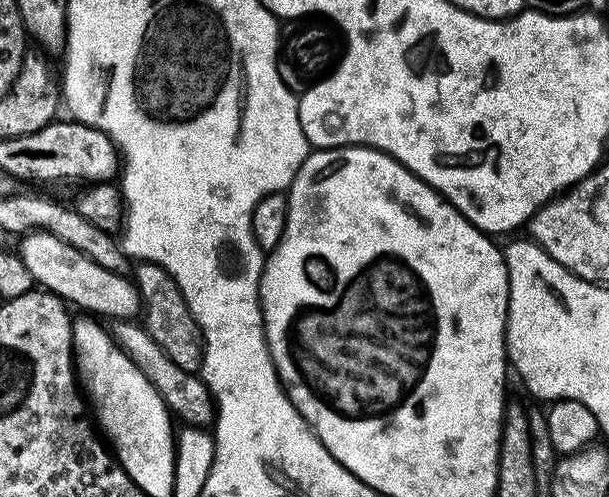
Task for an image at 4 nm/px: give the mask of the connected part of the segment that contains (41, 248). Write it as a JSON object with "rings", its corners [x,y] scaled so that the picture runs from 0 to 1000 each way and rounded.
{"rings":[[[54,465],[34,485],[38,487],[31,499],[31,513],[54,541],[56,559],[66,577],[164,638],[179,636],[195,648],[215,648],[227,638],[222,634],[228,628],[232,594],[220,561],[159,533],[141,509],[85,467]]]}

